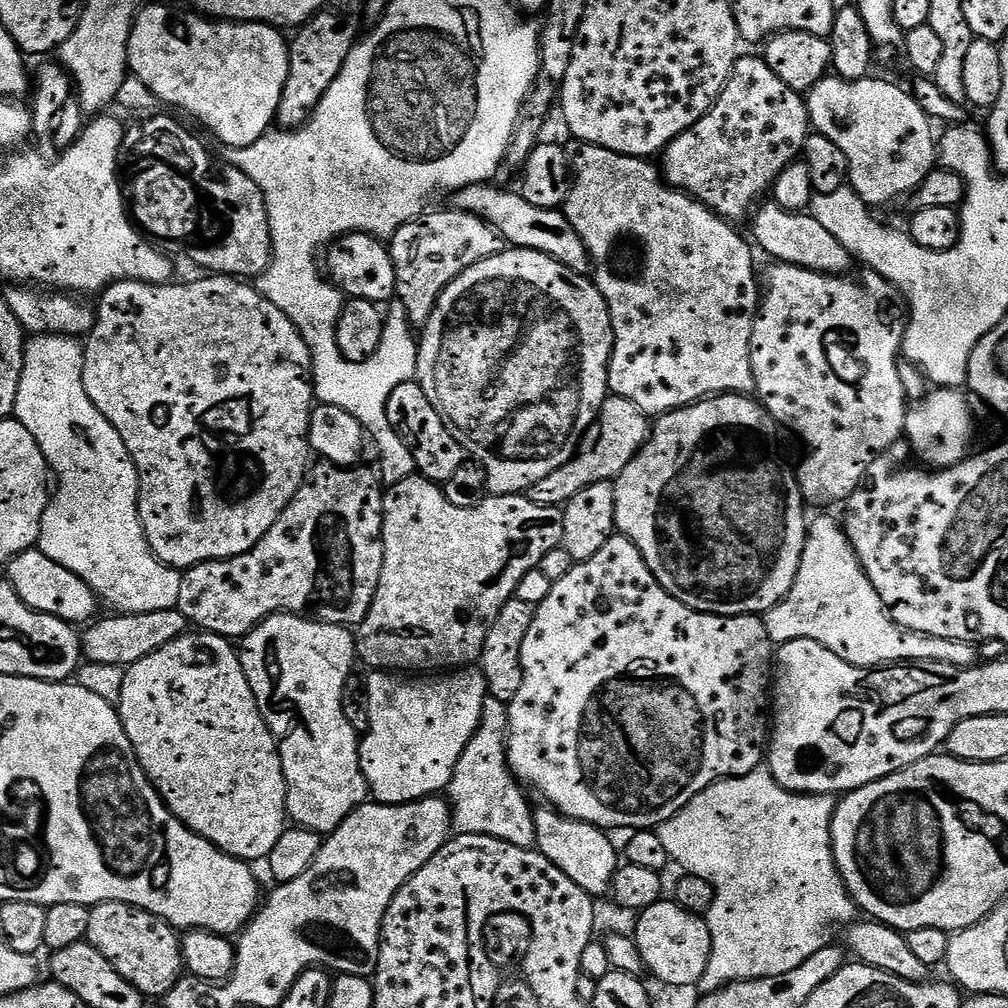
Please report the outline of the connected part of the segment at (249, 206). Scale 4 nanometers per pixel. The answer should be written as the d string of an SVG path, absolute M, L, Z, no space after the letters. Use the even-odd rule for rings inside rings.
M235 166L224 168L227 175L223 182L208 178L202 185L203 193L216 202L222 219L228 223L228 233L218 248L204 248L196 252L192 260L200 268L217 276L259 278L272 263L272 231L270 218L266 215L266 202L262 190L247 174L240 175ZM252 276L252 277L248 277Z

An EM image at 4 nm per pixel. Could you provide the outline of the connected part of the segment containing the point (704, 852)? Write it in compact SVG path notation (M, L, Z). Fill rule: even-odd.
M761 766L745 776L729 776L717 780L715 784L699 792L677 816L660 825L658 831L662 838L662 846L666 846L669 861L676 863L677 860L684 867L683 871L687 875L706 878L706 882L710 882L710 886L714 886L714 906L710 906L706 917L712 939L712 949L710 950L708 965L698 985L701 993L717 992L719 988L725 988L728 984L736 984L740 980L770 978L795 970L797 966L802 966L802 962L806 962L806 958L810 958L810 954L818 954L818 950L822 950L833 943L835 936L832 935L835 934L836 928L842 927L841 929L843 929L857 919L857 906L853 902L848 888L844 885L844 879L840 876L832 849L832 819L836 806L837 801L831 795L805 794L783 788L773 778L767 767Z

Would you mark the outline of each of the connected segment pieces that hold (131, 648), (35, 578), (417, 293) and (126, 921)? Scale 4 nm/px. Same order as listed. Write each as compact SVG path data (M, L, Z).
M177 607L166 610L154 610L146 614L108 614L105 620L97 619L89 623L82 632L82 656L89 664L105 664L124 668L138 662L154 650L174 642L189 631L188 620Z
M39 547L27 548L22 554L8 560L6 570L7 582L16 591L18 598L42 614L50 614L73 626L87 625L97 615L95 606L98 605L98 598L95 592L76 574L66 570L66 566L58 566L58 562L51 560Z
M429 211L418 216L410 223L402 225L390 237L396 279L394 296L410 314L431 312L432 305L446 290L446 286L454 282L454 278L461 276L470 266L501 251L502 241L488 221L480 220L474 214L447 211Z
M113 900L95 905L90 914L90 930L86 940L115 966L118 974L122 974L122 978L126 978L126 982L130 982L139 992L143 992L145 997L163 998L167 996L169 990L185 975L184 949L177 929L173 928L171 924L167 924L162 918L151 916L149 912L141 908L135 908L129 904L119 904Z

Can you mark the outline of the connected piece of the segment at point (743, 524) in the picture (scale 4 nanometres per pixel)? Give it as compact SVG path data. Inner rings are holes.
M744 394L714 396L659 417L643 445L644 453L634 457L621 470L620 477L614 480L615 527L634 542L634 546L642 554L646 566L654 574L660 587L665 588L678 602L690 606L694 611L709 612L715 616L767 614L794 584L806 539L806 516L804 520L803 514L798 509L788 508L788 492L784 489L780 468L776 465L763 434L760 433L760 423L766 420L766 413L755 399L747 400L748 398Z

